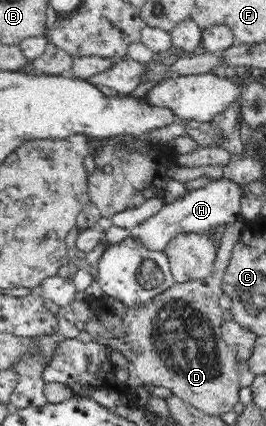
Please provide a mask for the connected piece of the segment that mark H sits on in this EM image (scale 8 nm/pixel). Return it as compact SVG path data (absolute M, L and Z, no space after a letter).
M227 179L212 180L205 187L187 191L186 194L173 203L166 203L159 213L145 219L143 223L132 227L129 235L141 242L141 246L151 251L163 252L169 240L179 233L213 232L221 223L233 223L240 220L241 198L245 195L245 187L240 183Z

